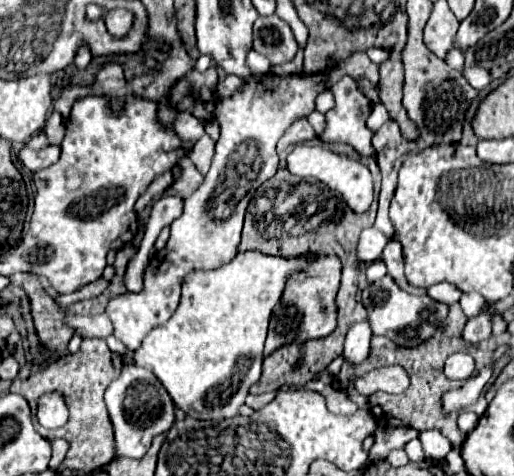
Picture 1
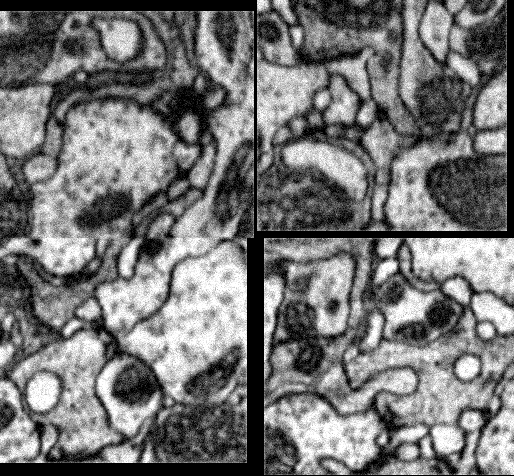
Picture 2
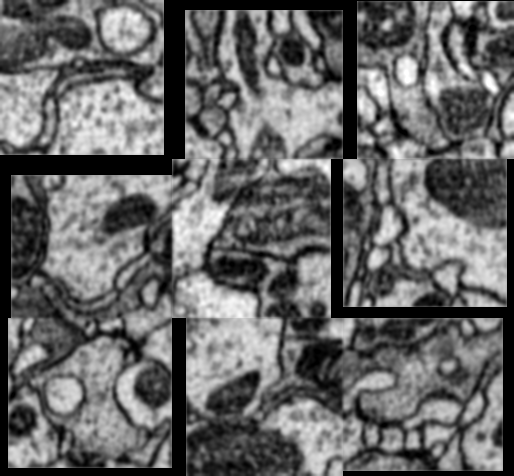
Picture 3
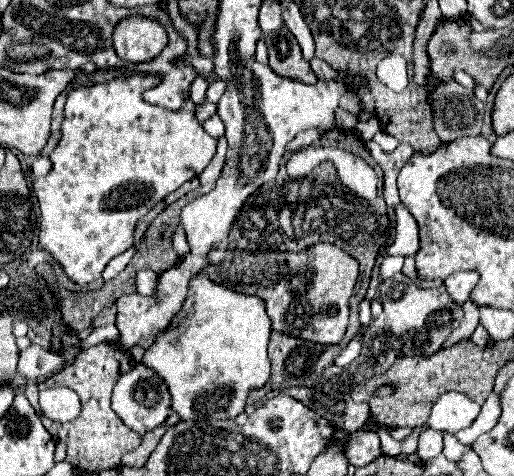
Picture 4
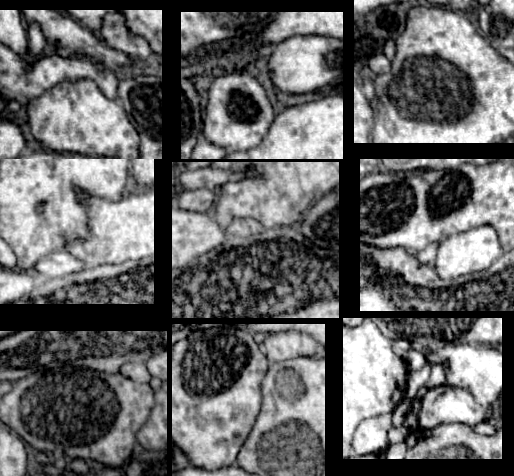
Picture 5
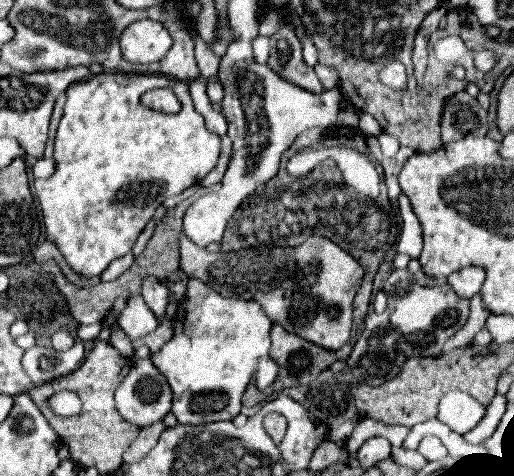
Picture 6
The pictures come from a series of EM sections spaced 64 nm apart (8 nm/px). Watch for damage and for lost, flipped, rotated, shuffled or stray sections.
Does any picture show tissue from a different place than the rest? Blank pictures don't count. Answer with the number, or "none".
5

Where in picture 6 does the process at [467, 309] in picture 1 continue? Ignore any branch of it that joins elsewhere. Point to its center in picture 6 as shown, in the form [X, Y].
[504, 328]

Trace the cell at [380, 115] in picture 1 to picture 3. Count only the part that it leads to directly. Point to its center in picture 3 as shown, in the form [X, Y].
[387, 125]

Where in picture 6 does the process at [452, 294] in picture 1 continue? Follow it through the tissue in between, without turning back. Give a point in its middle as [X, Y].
[466, 283]

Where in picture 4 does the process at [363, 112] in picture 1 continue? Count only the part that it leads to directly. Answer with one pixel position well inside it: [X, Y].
[350, 102]

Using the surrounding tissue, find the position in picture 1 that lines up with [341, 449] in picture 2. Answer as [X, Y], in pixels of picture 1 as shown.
[334, 451]

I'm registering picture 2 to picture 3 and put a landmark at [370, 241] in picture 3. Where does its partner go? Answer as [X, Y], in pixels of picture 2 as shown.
[385, 250]

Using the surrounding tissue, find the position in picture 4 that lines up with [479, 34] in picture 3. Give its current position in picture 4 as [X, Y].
[465, 34]

